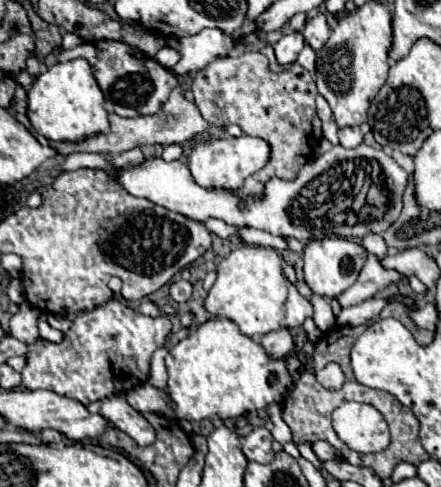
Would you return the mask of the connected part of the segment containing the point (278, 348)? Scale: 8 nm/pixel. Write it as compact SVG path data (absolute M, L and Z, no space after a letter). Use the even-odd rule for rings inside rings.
M279 329L279 331L271 331L263 337L261 345L265 347L265 351L271 355L271 357L287 357L291 353L291 349L295 347L293 343L293 335L289 329Z

